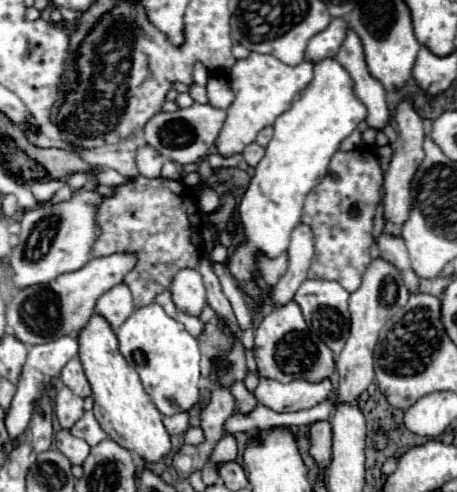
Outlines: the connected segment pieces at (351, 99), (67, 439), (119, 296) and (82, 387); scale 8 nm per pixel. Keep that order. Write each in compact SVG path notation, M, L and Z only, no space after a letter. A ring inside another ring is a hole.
M325 59L315 63L313 81L295 97L291 109L275 119L275 133L265 147L263 159L255 167L255 175L251 177L241 203L237 205L237 219L245 241L233 247L229 259L225 261L237 285L249 297L257 299L259 309L263 307L263 291L255 281L259 267L261 277L269 287L283 277L287 271L285 251L291 241L291 231L301 223L303 201L307 193L327 175L333 153L339 149L341 141L357 129L357 125L365 119L365 113L365 105L361 105L353 93L349 73L345 73L335 59ZM261 255L269 259L261 259L261 263L257 263Z
M61 429L55 437L55 447L71 461L71 465L83 465L83 461L87 459L91 447L79 439L79 437L73 437L69 431Z
M119 283L113 289L109 289L105 295L99 297L95 305L95 311L101 313L113 329L117 329L133 313L133 309L133 297L125 283Z
M73 357L73 359L65 365L65 369L61 371L61 381L63 381L75 395L79 395L79 397L83 397L83 399L91 395L91 385L89 385L89 381L87 381L87 377L85 377L85 373L83 373L83 367L81 367L79 357Z

